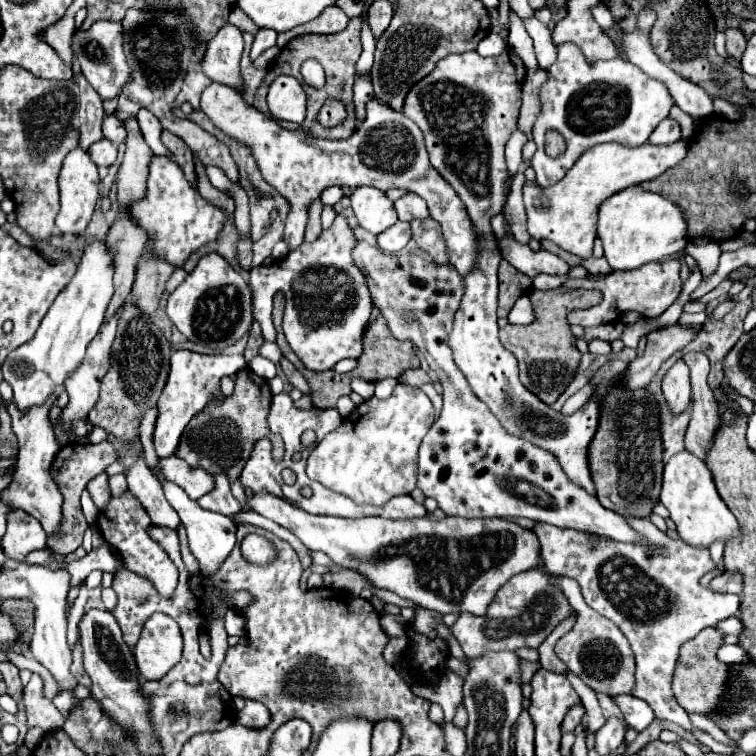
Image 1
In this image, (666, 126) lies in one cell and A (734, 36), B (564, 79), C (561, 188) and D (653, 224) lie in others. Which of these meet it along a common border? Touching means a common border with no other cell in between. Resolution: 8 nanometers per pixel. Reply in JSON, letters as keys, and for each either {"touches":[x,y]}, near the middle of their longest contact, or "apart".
{"A":"apart","B":{"touches":[655,127]},"C":{"touches":[662,145]},"D":"apart"}

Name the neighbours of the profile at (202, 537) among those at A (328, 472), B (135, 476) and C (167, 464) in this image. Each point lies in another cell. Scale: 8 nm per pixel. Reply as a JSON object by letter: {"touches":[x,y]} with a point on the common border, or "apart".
{"A":"apart","B":{"touches":[167,499]},"C":{"touches":[177,485]}}

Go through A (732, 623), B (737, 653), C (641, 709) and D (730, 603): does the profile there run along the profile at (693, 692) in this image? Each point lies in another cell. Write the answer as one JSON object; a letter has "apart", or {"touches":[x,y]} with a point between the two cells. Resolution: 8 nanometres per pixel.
{"A":{"touches":[719,629]},"B":{"touches":[718,658]},"C":"apart","D":{"touches":[674,668]}}

